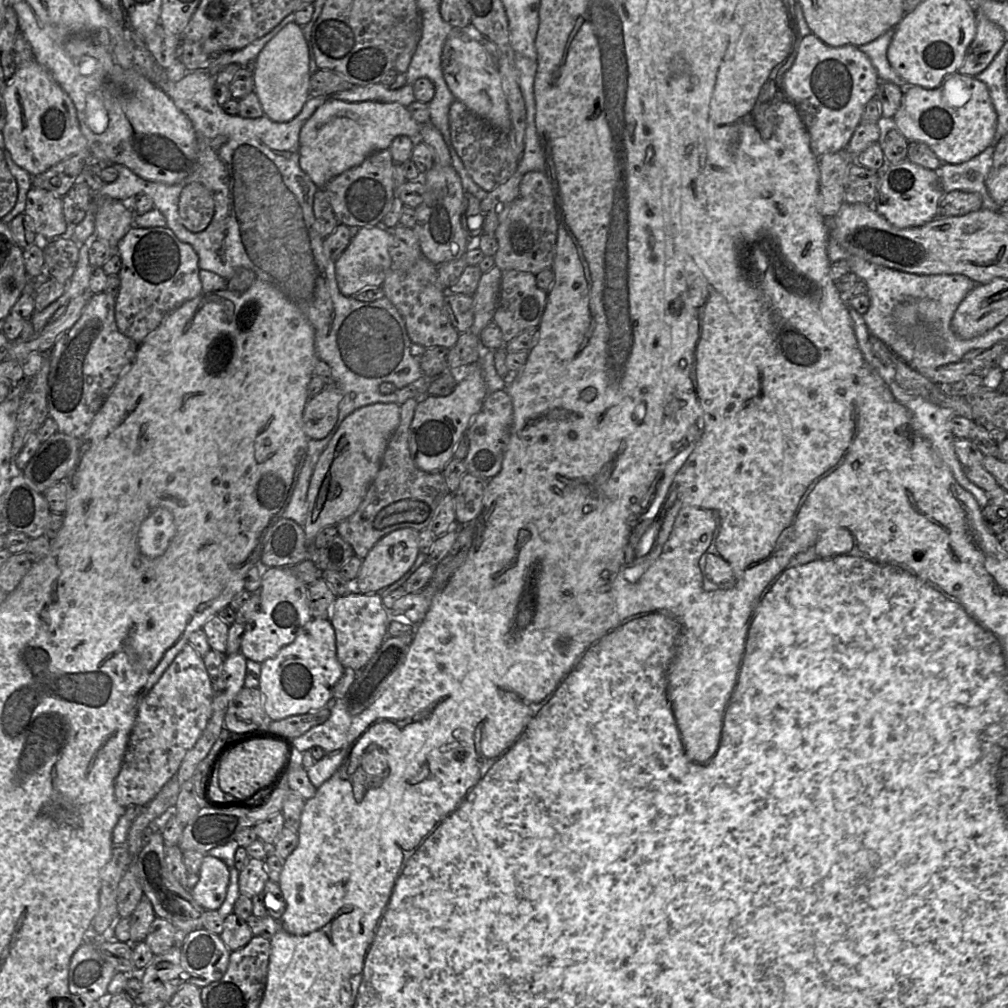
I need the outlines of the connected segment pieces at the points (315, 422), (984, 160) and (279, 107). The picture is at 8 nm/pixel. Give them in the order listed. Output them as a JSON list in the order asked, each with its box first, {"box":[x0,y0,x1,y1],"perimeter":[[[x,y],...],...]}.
[{"box":[304,385,342,439],"perimeter":[[[326,385],[317,395],[310,397],[304,407],[304,432],[309,439],[323,439],[334,427],[342,392],[335,385]]]},{"box":[937,145,1000,211],"perimeter":[[[990,145],[978,155],[960,164],[942,163],[937,170],[944,192],[960,190],[978,193],[982,208],[1000,211],[1000,206],[988,194],[985,179],[992,165],[994,145]]]},{"box":[254,22,309,123],"perimeter":[[[296,22],[283,27],[261,50],[254,61],[254,90],[264,115],[284,123],[302,110],[309,96],[309,50],[301,27]]]}]

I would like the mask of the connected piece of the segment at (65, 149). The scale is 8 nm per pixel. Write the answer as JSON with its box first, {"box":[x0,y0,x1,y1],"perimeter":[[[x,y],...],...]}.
{"box":[1,59,90,176],"perimeter":[[[35,59],[18,67],[2,91],[6,124],[1,131],[13,162],[36,176],[73,155],[90,157],[75,106],[50,72]]]}

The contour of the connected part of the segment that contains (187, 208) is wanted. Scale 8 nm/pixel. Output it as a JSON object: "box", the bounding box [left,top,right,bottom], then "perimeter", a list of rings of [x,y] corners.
{"box":[179,181,214,232],"perimeter":[[[198,181],[188,182],[179,196],[179,215],[184,227],[191,232],[207,228],[214,215],[214,199]]]}

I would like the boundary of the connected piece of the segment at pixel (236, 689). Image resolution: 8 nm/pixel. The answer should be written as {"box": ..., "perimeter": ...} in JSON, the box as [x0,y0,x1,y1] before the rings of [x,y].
{"box":[212,652,247,711],"perimeter":[[[241,652],[227,655],[225,657],[220,675],[217,678],[212,679],[213,711],[220,711],[220,710],[226,711],[232,700],[242,690],[242,688],[244,687],[244,681],[246,676],[246,664],[247,659]]]}

